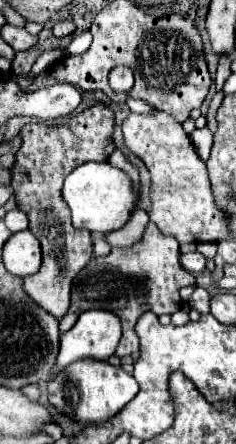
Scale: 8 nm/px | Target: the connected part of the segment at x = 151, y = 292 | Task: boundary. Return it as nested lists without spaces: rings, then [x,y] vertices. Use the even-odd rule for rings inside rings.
[[[149,222],[139,242],[125,248],[111,248],[107,256],[93,258],[77,274],[71,290],[71,308],[61,318],[59,330],[67,332],[81,312],[91,308],[103,308],[109,312],[117,312],[123,326],[123,336],[115,354],[131,356],[139,352],[139,338],[135,334],[137,318],[147,310],[155,312],[157,316],[175,314],[181,308],[179,290],[183,286],[195,286],[195,276],[183,270],[177,258],[179,258],[179,242],[175,240],[175,236],[165,236],[153,222]],[[141,296],[147,296],[145,304],[139,302]]]

